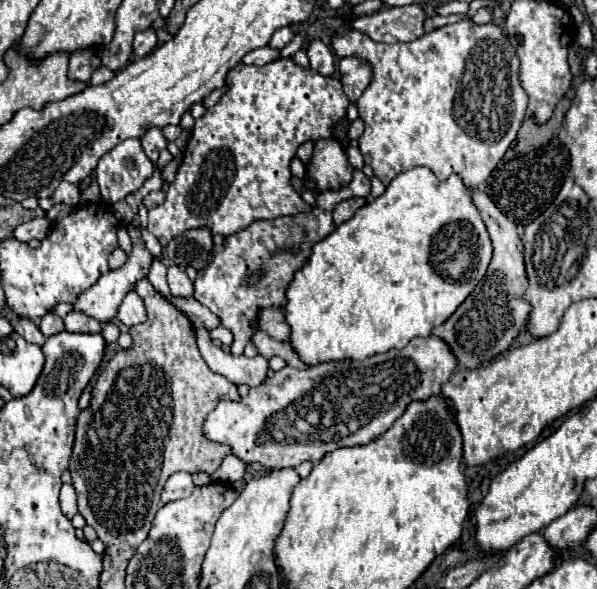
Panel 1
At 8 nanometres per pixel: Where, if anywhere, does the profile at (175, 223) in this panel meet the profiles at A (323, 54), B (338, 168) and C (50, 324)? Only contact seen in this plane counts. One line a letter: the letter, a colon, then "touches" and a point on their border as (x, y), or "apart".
A: touches (319, 72)
B: touches (323, 139)
C: apart

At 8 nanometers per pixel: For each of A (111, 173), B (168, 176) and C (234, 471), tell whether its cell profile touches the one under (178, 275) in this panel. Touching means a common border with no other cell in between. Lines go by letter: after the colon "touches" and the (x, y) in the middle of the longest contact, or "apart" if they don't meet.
A: apart
B: apart
C: apart

